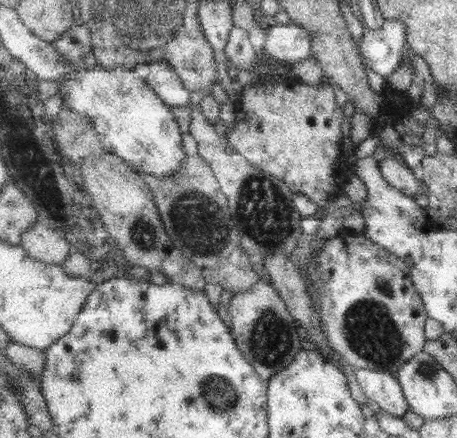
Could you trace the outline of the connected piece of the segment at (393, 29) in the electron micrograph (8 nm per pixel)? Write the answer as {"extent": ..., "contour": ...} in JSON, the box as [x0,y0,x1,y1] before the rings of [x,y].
{"extent":[359,19,409,80],"contour":[[[386,19],[379,30],[364,28],[359,40],[360,52],[368,61],[371,69],[385,80],[403,62],[403,50],[409,46],[408,30],[403,21]]]}

